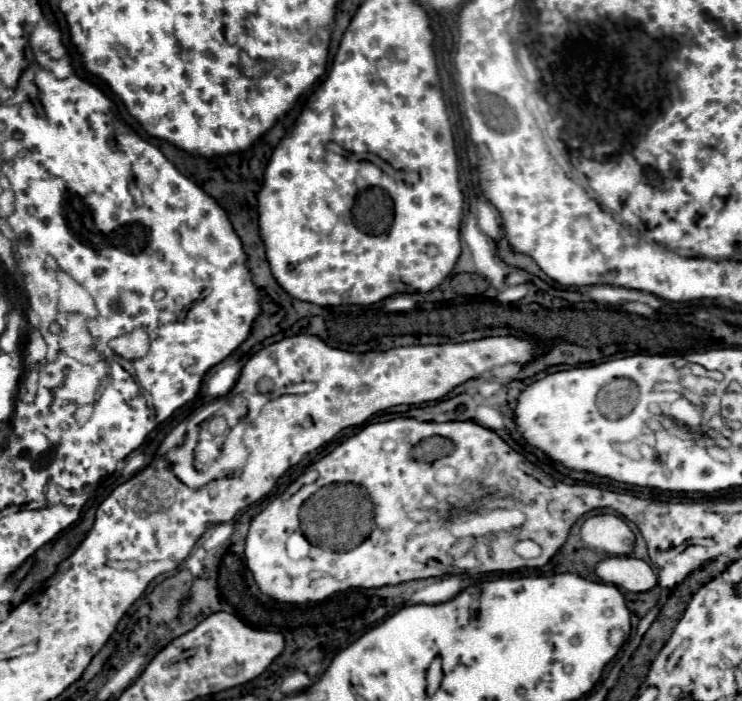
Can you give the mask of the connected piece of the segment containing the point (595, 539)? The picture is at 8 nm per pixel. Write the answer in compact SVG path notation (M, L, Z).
M595 515L589 517L581 527L581 539L591 549L609 555L625 553L625 533L633 533L633 531L617 515Z

